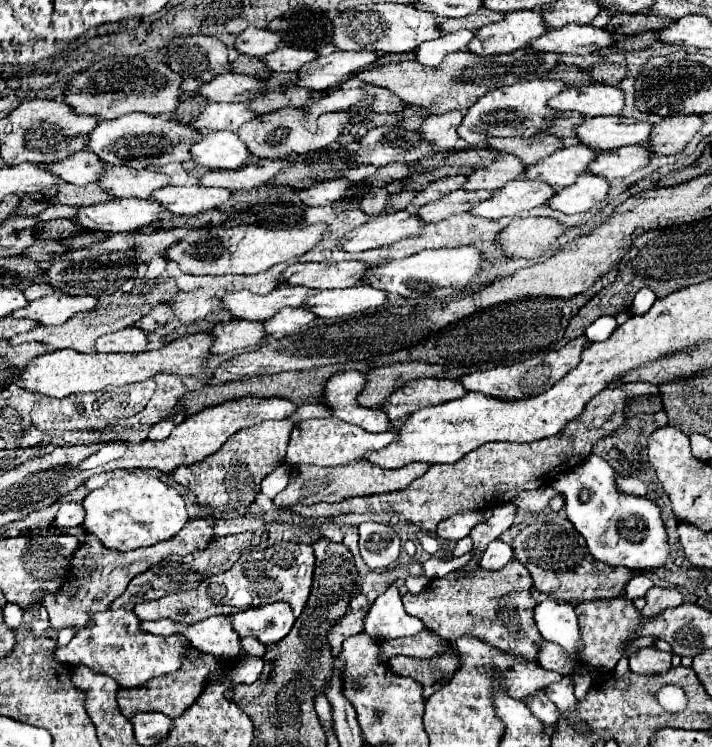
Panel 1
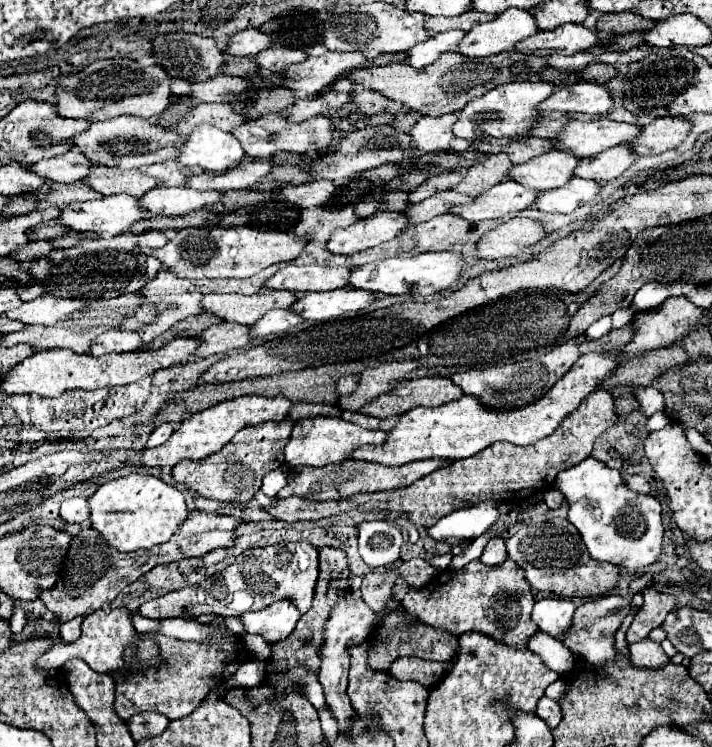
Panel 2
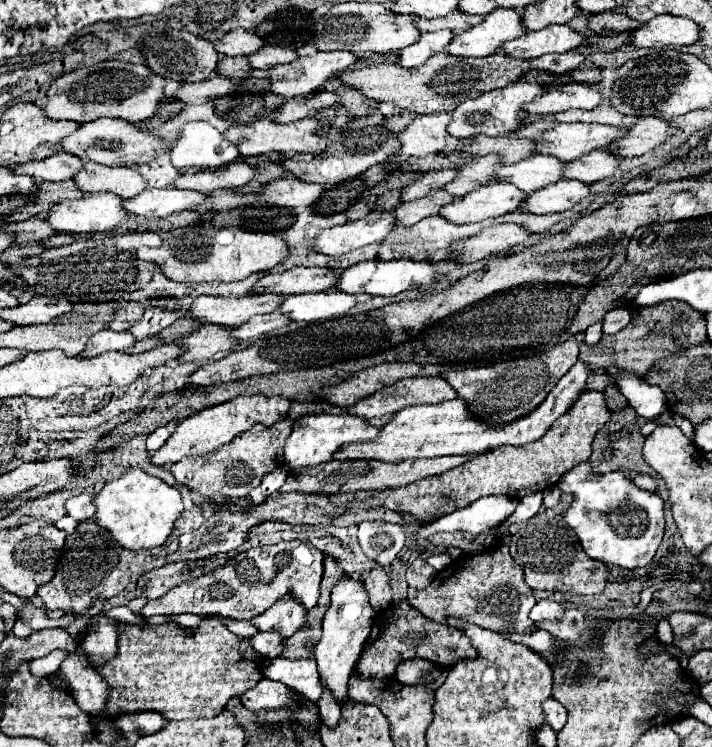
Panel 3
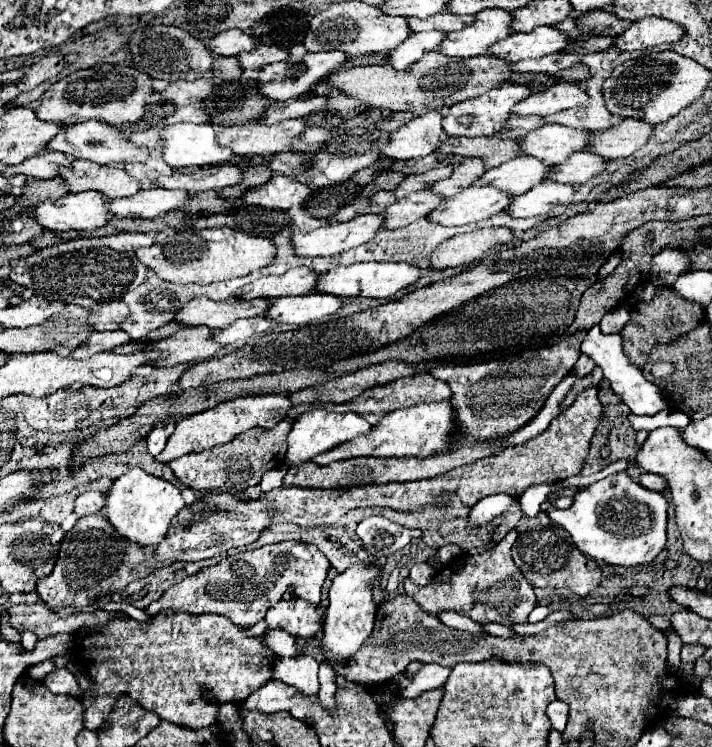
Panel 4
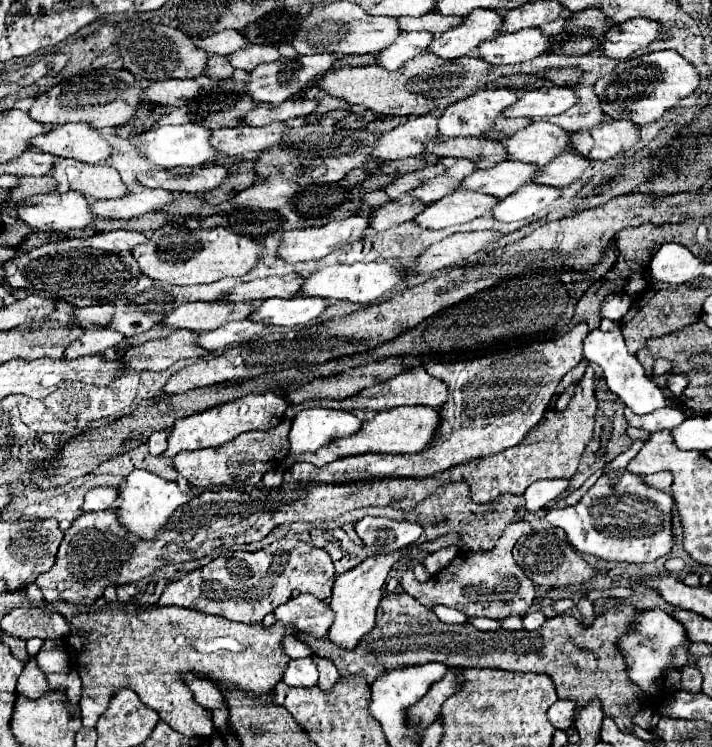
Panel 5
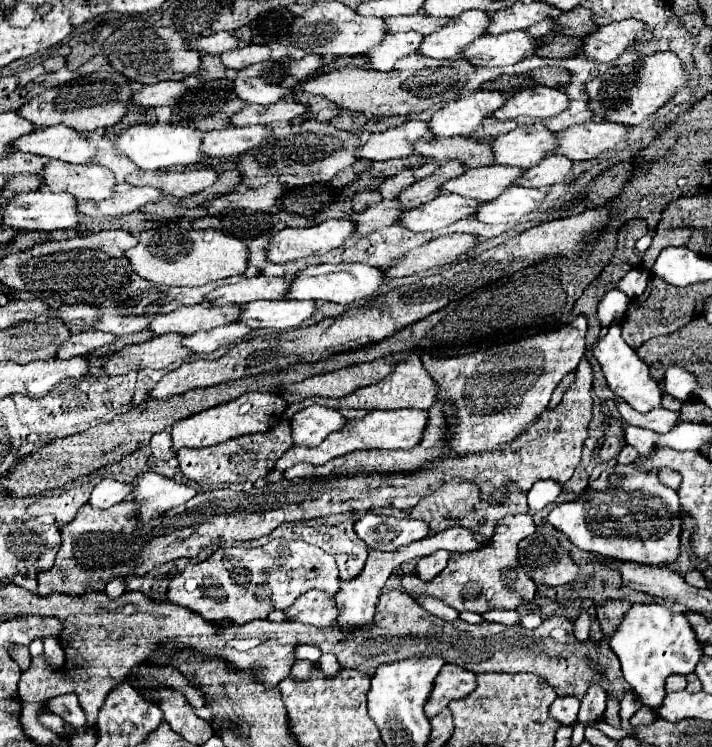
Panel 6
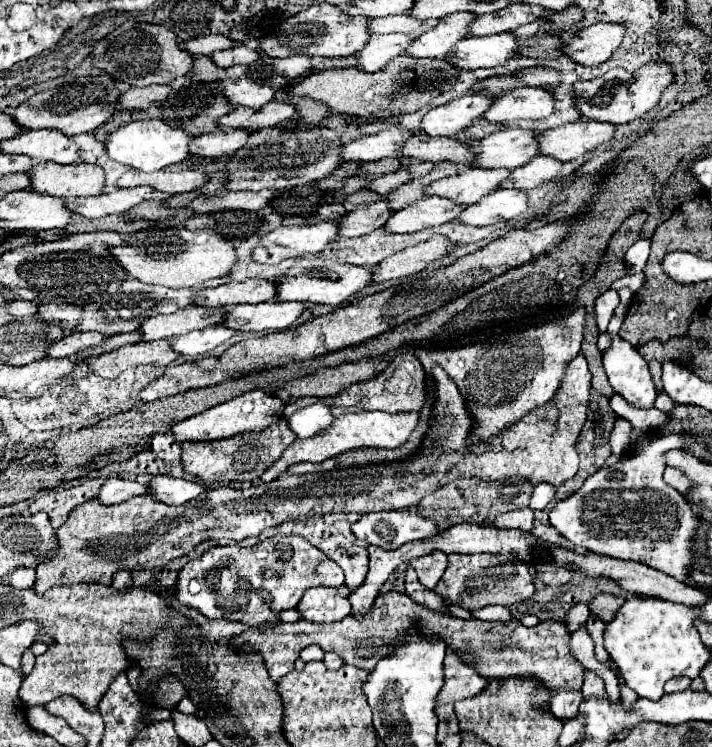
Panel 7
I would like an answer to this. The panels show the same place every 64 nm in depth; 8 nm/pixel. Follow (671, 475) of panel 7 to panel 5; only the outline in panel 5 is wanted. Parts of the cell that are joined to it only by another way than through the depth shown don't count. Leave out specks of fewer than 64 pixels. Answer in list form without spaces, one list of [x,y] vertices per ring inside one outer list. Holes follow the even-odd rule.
[[[658,472],[658,474],[648,474],[644,476],[644,482],[650,488],[662,488],[662,490],[670,490],[672,486],[672,476],[668,472]]]

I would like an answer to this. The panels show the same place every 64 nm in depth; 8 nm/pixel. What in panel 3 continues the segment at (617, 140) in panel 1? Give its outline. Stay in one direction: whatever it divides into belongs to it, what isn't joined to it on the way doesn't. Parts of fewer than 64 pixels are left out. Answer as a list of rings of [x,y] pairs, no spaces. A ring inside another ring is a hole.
[[[556,124],[552,130],[544,132],[536,140],[536,152],[552,154],[560,160],[576,160],[588,152],[608,148],[608,144],[614,144],[624,136],[628,128],[616,128],[610,124]]]

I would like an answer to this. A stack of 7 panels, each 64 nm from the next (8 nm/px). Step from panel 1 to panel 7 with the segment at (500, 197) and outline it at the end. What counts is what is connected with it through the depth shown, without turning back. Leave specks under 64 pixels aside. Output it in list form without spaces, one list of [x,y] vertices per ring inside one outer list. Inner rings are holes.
[[[428,196],[416,204],[410,204],[394,212],[384,228],[388,232],[402,232],[402,234],[418,232],[422,228],[434,228],[456,220],[456,216],[464,212],[464,208],[466,204],[452,204],[452,200],[444,200],[442,196]]]

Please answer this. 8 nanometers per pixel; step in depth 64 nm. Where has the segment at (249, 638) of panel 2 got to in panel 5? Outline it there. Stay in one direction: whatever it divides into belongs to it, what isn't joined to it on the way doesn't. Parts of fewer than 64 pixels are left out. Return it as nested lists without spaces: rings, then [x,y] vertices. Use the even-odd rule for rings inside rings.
[[[284,636],[282,640],[282,646],[286,650],[286,654],[290,658],[304,658],[304,656],[314,656],[312,648],[308,648],[308,644],[304,644],[302,640],[298,638],[292,638],[292,636]]]

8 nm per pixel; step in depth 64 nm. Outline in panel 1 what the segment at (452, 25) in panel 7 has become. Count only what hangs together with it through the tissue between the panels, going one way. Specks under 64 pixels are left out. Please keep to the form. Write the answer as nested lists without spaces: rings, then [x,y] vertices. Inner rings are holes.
[[[514,10],[508,12],[502,22],[480,28],[476,32],[476,38],[468,44],[468,50],[480,56],[510,54],[546,32],[548,26],[544,24],[538,10]]]

